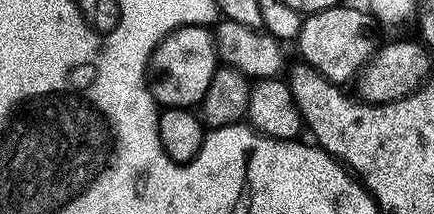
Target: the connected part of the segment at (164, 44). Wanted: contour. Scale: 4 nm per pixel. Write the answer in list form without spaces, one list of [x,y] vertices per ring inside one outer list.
[[[208,25],[180,26],[165,37],[153,49],[147,66],[153,75],[148,75],[147,90],[162,107],[196,107],[203,100],[204,93],[211,85],[212,77],[219,67],[217,49],[213,43],[213,31]]]

